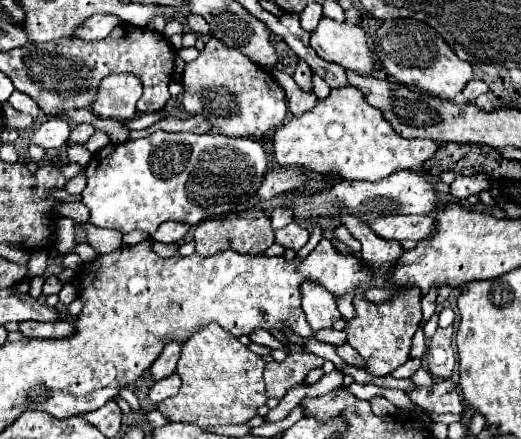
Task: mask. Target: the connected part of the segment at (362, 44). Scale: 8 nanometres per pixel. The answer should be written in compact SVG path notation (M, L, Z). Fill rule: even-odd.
M322 17L316 31L310 33L310 45L322 59L364 75L374 69L374 59L364 37L364 29L356 23L344 21L338 25L338 21Z

